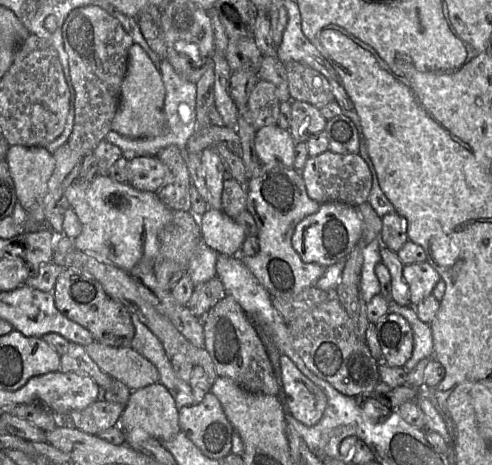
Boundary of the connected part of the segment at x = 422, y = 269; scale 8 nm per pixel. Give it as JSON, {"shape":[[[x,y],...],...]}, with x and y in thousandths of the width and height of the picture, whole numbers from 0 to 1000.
{"shape":[[[866,561],[821,570],[819,596],[831,613],[837,658],[876,634],[894,602],[892,587]]]}

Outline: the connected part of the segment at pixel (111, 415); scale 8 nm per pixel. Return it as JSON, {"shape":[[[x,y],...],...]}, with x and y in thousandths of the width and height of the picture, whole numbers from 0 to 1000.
{"shape":[[[213,837],[201,839],[199,858],[171,877],[138,890],[144,914],[173,931],[197,935],[224,918],[238,916],[254,871],[213,860]]]}

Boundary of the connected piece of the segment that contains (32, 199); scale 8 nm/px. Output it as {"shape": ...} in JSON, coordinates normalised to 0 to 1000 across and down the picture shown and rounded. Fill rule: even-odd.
{"shape":[[[18,314],[12,348],[28,391],[35,432],[57,456],[81,437],[112,359],[108,327],[91,316]]]}

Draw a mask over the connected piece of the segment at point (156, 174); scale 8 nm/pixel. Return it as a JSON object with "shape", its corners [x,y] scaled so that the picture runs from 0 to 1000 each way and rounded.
{"shape":[[[278,335],[260,344],[260,396],[278,409],[317,413],[341,387],[341,368],[317,335]]]}

